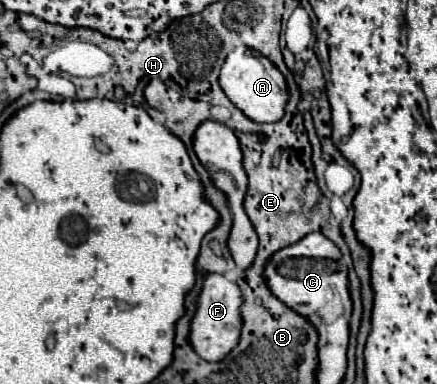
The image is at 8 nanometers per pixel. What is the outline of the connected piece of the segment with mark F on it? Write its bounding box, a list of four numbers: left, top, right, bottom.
[189,274,239,362]

